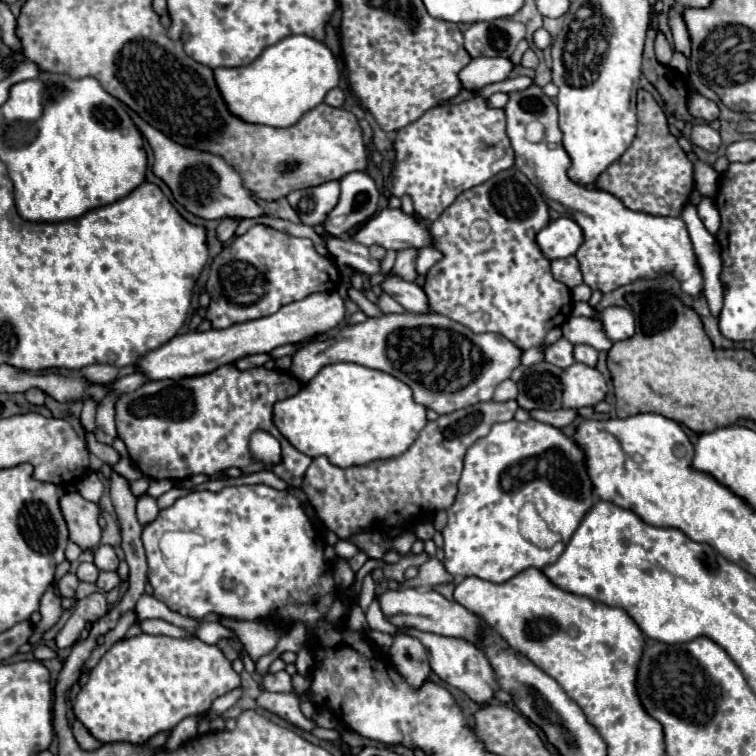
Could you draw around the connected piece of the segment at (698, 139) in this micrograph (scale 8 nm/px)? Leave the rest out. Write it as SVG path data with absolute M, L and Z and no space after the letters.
M696 123L692 125L690 139L696 147L702 147L706 151L716 151L720 147L720 133L714 131L708 123Z

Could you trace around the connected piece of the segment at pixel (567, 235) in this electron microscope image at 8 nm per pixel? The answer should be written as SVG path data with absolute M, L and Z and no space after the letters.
M560 217L556 221L550 221L538 233L536 241L548 259L562 259L578 251L584 241L584 233L574 219Z

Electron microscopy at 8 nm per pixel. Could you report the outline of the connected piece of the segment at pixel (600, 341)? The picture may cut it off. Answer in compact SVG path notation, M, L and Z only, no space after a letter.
M570 317L564 325L562 325L564 337L574 343L586 343L590 347L594 347L596 351L608 351L612 349L612 341L608 339L600 319L590 319L590 317Z

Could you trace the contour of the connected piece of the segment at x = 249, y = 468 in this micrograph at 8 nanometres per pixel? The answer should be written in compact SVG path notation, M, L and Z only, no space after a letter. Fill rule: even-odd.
M224 365L216 371L212 371L208 375L200 375L200 377L186 377L186 379L178 379L178 381L172 381L172 379L150 381L150 383L144 383L140 389L122 395L115 405L116 429L118 429L118 437L126 443L130 459L142 471L142 475L148 479L172 479L172 481L178 479L180 481L180 479L188 479L198 473L214 475L214 473L222 471L222 459L224 459L224 465L226 465L224 469L238 467L244 473L272 469L288 485L300 487L302 477L312 459L308 455L300 453L298 449L294 449L288 443L288 439L276 429L274 419L272 419L274 403L288 399L288 397L296 395L298 391L300 391L300 381L286 371L276 373L274 369L266 369L266 367L252 367L246 371L240 371L240 369L236 369L236 365ZM258 429L268 431L282 443L282 463L280 465L266 467L262 463L252 461L248 441L250 441L250 435ZM216 433L226 433L226 441L222 441L220 435L216 435Z

